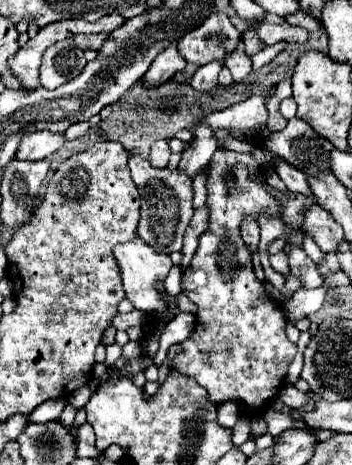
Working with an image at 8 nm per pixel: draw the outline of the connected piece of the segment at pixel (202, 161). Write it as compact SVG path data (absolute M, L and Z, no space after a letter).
M191 126L191 132L195 136L195 142L191 144L191 148L183 150L179 170L189 178L195 178L197 174L207 170L211 156L217 150L217 142L213 138L213 130L207 126Z

